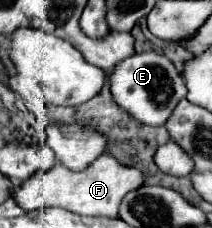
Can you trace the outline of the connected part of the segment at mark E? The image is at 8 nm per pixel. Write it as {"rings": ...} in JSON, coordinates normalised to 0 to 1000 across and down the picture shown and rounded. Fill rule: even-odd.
{"rings":[[[722,224],[637,232],[590,259],[590,276],[552,285],[514,329],[514,382],[533,443],[580,487],[599,487],[637,531],[712,557],[769,557],[816,504],[835,452],[882,417],[882,382],[844,303],[778,241],[741,241]]]}

